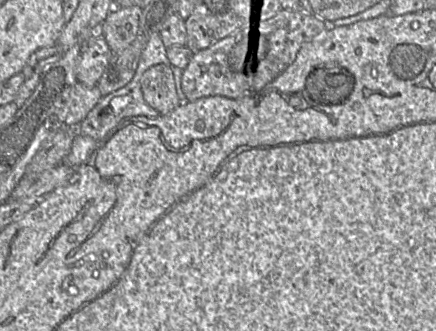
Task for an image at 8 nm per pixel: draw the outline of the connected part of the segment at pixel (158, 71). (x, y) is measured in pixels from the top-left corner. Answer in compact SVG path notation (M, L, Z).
M164 64L148 68L140 80L144 101L160 115L172 112L180 105L171 69Z

